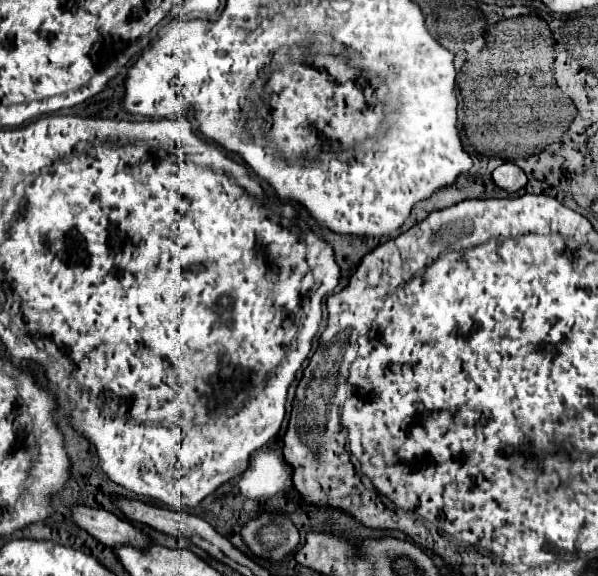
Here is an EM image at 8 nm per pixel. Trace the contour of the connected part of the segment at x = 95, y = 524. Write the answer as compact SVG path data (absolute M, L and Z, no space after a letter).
M73 505L69 515L75 525L79 525L83 531L91 533L91 537L95 537L97 541L101 541L107 547L115 547L115 545L123 545L123 543L145 547L151 543L149 537L145 537L139 529L135 529L131 523L119 519L111 511Z

